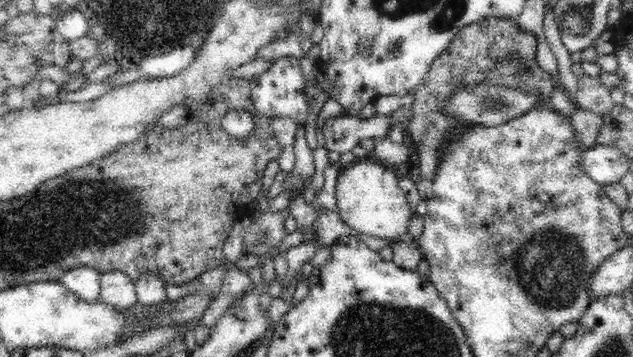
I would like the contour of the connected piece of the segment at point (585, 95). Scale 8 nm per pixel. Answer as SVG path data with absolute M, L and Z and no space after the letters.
M582 75L578 78L578 91L575 98L580 108L604 115L614 108L615 103L611 98L611 90L606 88L598 77Z

